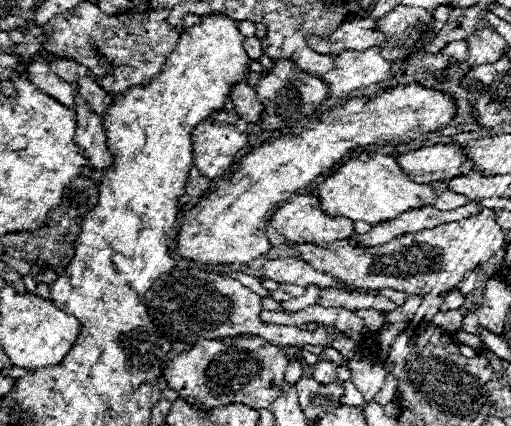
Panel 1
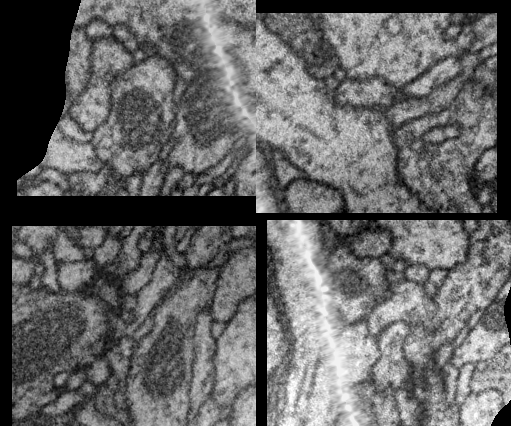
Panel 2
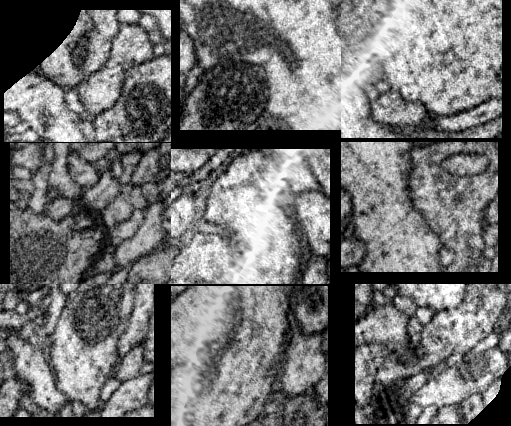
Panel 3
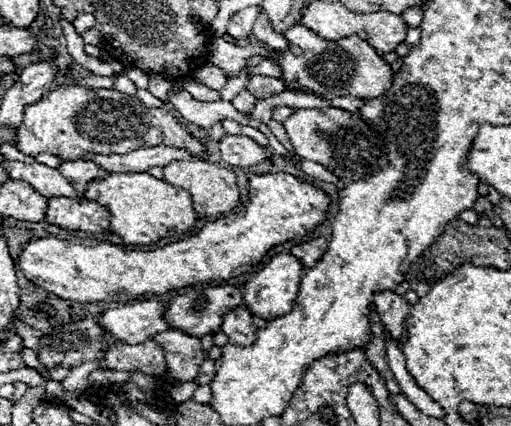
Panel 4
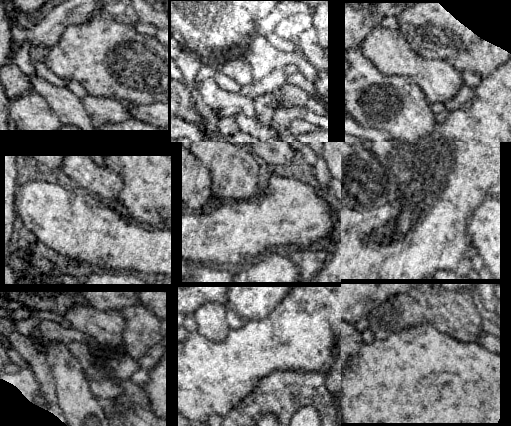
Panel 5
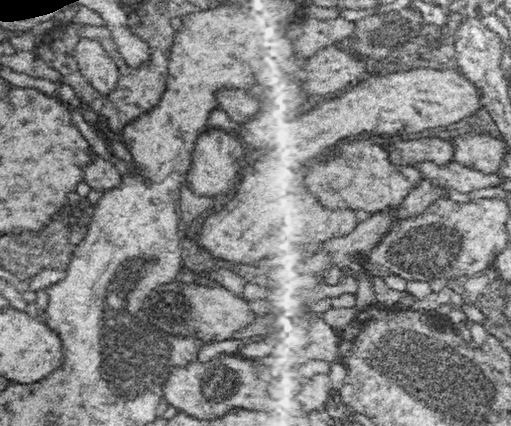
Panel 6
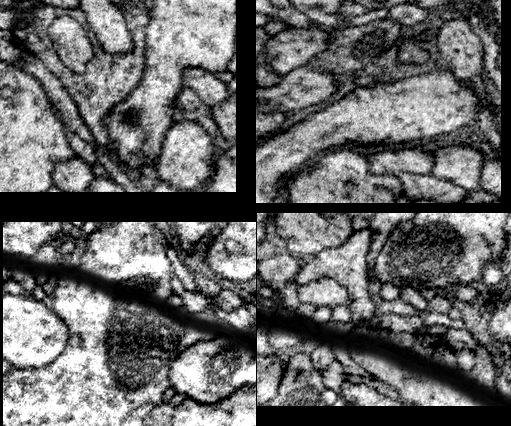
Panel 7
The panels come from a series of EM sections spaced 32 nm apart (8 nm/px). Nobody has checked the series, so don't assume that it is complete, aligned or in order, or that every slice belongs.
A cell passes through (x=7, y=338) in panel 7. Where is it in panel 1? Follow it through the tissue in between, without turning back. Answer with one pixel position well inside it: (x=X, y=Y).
(x=32, y=331)

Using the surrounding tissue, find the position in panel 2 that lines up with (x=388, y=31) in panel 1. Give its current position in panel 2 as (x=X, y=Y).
(x=379, y=403)

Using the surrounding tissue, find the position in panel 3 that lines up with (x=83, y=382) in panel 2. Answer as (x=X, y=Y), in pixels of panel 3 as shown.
(x=17, y=305)

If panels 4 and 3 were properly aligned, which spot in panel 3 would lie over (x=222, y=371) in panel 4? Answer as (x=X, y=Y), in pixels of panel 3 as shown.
(x=409, y=291)

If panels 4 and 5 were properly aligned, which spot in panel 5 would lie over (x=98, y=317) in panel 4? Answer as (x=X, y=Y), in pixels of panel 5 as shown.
(x=78, y=276)

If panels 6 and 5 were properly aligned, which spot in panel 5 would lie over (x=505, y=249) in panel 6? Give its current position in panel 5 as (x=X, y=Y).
(x=71, y=22)

